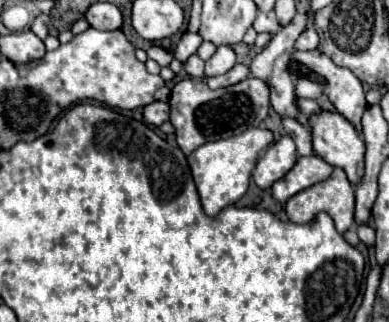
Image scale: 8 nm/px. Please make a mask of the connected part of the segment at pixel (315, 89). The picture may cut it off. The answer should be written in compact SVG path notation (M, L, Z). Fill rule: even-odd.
M299 77L295 83L295 91L297 91L297 97L301 97L301 99L319 99L323 93L323 87L315 81Z

